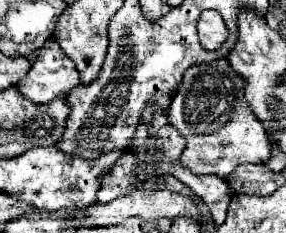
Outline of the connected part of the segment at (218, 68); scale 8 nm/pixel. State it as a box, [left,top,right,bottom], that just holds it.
[170,58,270,180]

